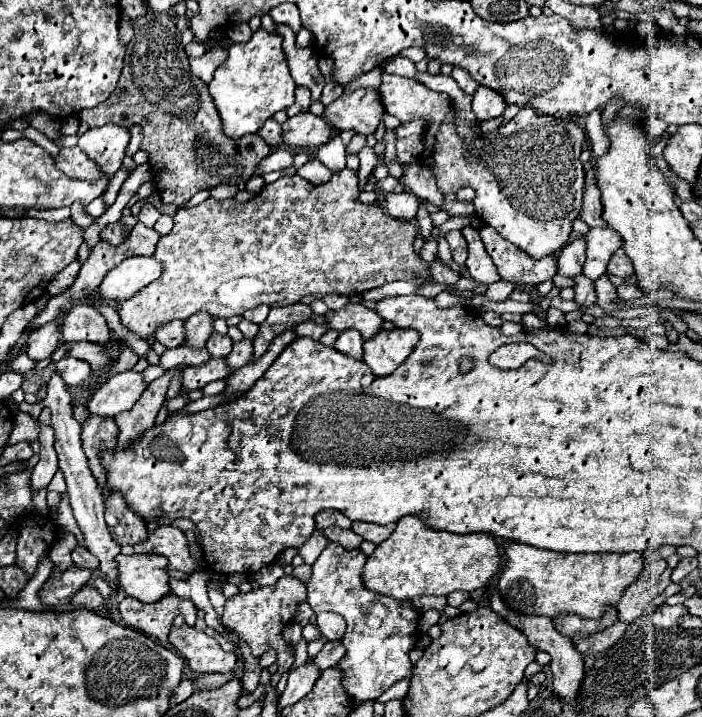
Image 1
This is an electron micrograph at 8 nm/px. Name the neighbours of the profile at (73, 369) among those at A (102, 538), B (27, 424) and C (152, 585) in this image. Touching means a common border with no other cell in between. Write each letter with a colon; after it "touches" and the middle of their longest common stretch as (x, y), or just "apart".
A: touches (62, 379)
B: apart
C: apart

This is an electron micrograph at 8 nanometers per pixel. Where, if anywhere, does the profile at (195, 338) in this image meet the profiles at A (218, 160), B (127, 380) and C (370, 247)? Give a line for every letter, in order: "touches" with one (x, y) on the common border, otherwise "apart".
A: apart
B: apart
C: touches (200, 311)

